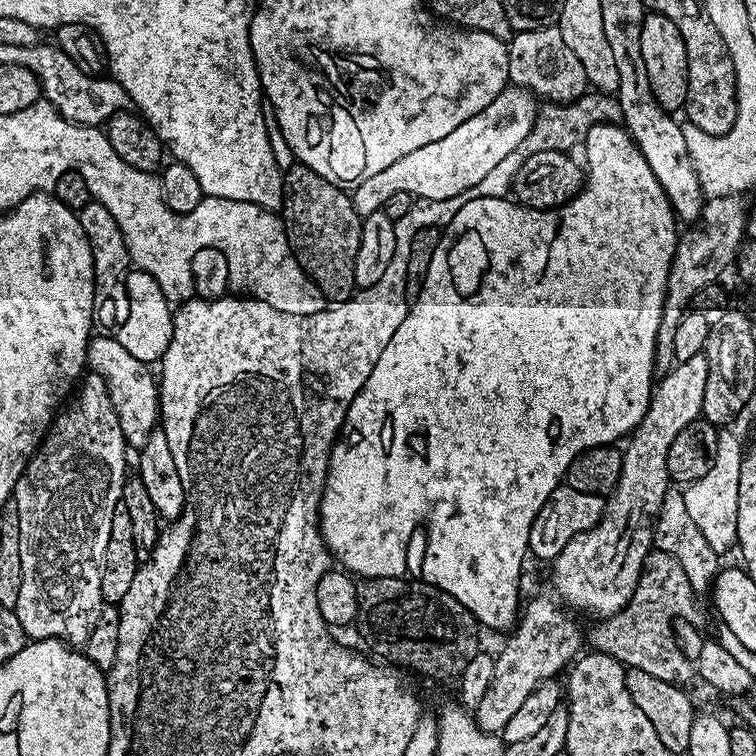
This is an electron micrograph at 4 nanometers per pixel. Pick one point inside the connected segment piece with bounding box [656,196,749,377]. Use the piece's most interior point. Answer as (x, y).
(703, 252)

